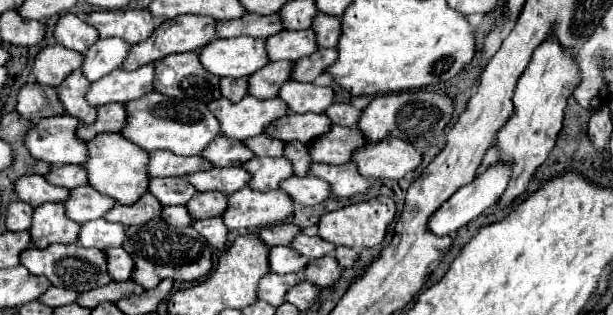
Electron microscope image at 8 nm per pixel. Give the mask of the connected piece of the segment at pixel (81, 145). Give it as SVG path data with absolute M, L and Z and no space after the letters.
M70 115L46 117L26 133L26 149L34 159L50 165L84 163L88 159L86 143L78 141L76 127L78 119Z

